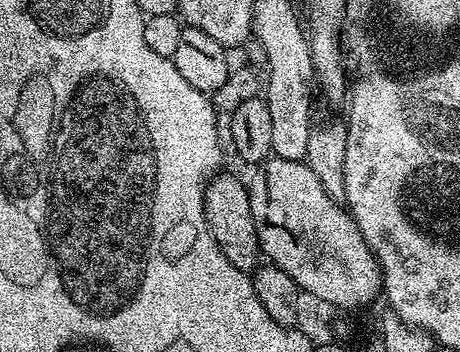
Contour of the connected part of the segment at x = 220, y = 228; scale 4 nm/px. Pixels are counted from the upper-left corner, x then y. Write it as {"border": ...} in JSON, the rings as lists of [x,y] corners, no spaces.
{"border":[[[216,173],[203,188],[203,211],[207,221],[207,230],[215,238],[215,242],[225,252],[225,260],[238,270],[254,271],[260,265],[261,251],[257,224],[253,220],[251,192],[246,181],[243,182],[235,174]]]}

